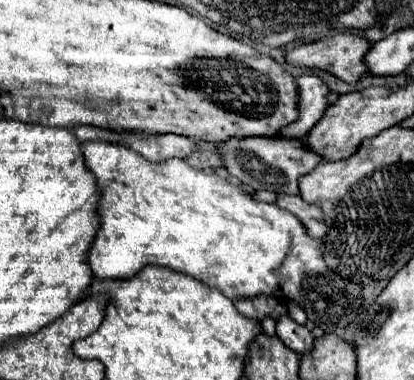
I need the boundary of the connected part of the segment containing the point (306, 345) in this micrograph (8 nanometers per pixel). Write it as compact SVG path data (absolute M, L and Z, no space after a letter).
M283 315L283 317L277 321L277 337L279 337L291 351L295 351L295 353L299 353L299 355L305 355L305 353L313 351L313 341L315 341L313 333L311 333L307 327L295 323L289 315Z

